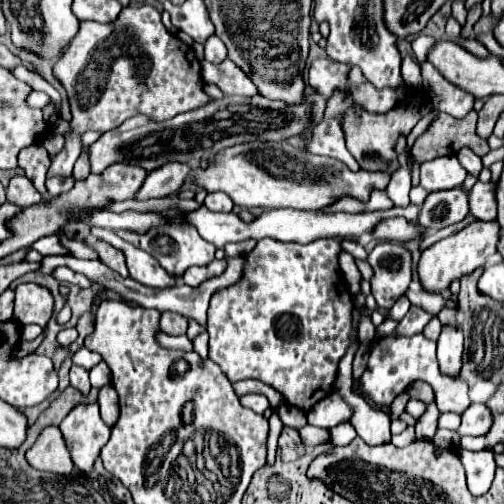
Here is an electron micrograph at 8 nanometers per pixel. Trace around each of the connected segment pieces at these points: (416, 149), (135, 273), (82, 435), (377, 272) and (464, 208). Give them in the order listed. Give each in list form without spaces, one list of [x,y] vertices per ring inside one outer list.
[[[472,110],[464,118],[452,118],[448,114],[440,114],[436,122],[422,134],[412,148],[412,186],[420,184],[419,167],[426,160],[434,160],[440,156],[454,156],[462,148],[474,150],[474,154],[484,156],[490,152],[490,146],[484,138],[476,134],[478,112]]]
[[[92,228],[92,234],[115,248],[120,248],[124,252],[130,278],[134,278],[136,282],[140,282],[144,286],[150,286],[150,288],[170,288],[170,286],[176,286],[178,278],[174,274],[166,272],[158,264],[158,260],[154,256],[150,256],[144,250],[138,250],[136,246],[128,244],[128,242],[118,237],[112,230]]]
[[[98,402],[78,404],[62,420],[60,430],[70,446],[74,466],[88,472],[104,444],[110,440],[110,426],[100,418]]]
[[[380,242],[368,254],[372,266],[372,294],[380,308],[392,308],[412,282],[412,254],[400,242]]]
[[[454,188],[428,194],[418,222],[428,230],[442,230],[450,224],[462,222],[468,214],[470,210],[466,192],[462,188]]]

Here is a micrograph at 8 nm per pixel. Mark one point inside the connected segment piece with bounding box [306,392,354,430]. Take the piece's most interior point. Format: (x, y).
(334, 410)

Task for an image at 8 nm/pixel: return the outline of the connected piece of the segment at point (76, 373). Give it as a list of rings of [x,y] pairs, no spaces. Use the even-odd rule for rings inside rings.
[[[72,366],[70,368],[70,384],[74,388],[78,388],[80,392],[88,392],[90,390],[90,380],[88,380],[88,370],[82,366]]]

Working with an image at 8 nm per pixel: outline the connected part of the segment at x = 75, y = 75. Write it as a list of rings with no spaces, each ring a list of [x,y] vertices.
[[[126,6],[118,14],[118,18],[110,24],[98,24],[98,22],[82,22],[78,34],[72,38],[68,52],[64,58],[58,60],[54,66],[54,74],[62,82],[62,86],[68,92],[70,108],[72,108],[72,120],[70,120],[70,132],[66,134],[66,144],[58,156],[52,158],[52,166],[48,170],[48,176],[70,176],[74,162],[78,160],[82,152],[82,140],[80,136],[88,130],[100,130],[108,132],[118,128],[124,120],[136,116],[136,114],[150,114],[150,118],[174,118],[178,112],[194,110],[198,106],[204,106],[212,98],[202,90],[202,76],[200,76],[200,62],[194,56],[194,50],[184,44],[180,38],[172,36],[160,18],[160,12],[154,6]]]

